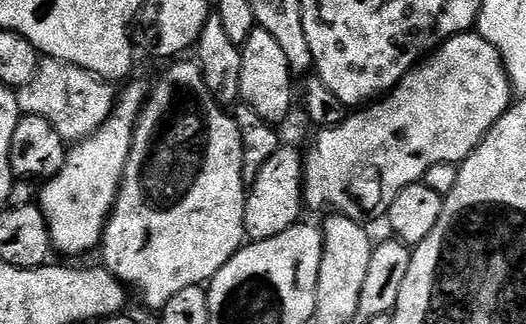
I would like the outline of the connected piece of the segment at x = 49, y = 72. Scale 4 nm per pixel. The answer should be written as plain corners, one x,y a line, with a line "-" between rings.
47,59
39,63
38,73
24,87
17,89
18,106
25,115
48,118
56,126
56,134
67,142
91,136
112,114
116,103
115,85
75,64

